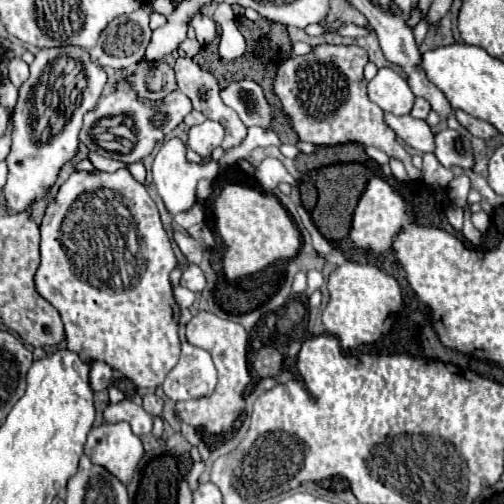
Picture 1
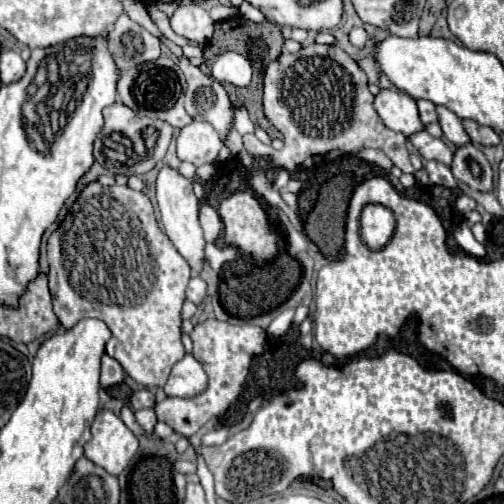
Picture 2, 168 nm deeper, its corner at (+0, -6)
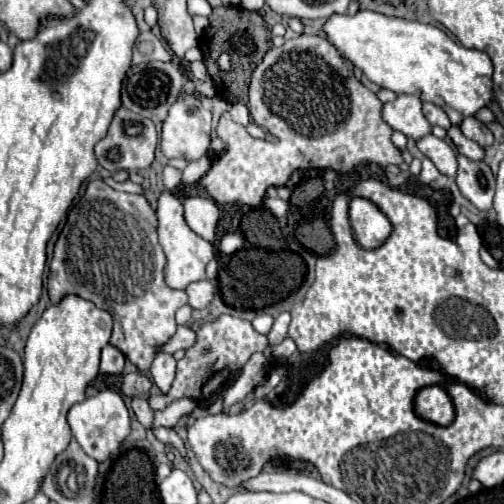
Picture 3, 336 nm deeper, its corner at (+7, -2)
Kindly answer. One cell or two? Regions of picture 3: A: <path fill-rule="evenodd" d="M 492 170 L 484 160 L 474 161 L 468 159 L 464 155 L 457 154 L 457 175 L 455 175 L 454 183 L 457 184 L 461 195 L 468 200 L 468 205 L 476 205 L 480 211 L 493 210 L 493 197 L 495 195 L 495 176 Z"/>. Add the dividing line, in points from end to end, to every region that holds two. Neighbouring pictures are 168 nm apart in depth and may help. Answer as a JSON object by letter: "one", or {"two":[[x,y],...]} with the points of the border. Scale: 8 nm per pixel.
{"A":"one"}

